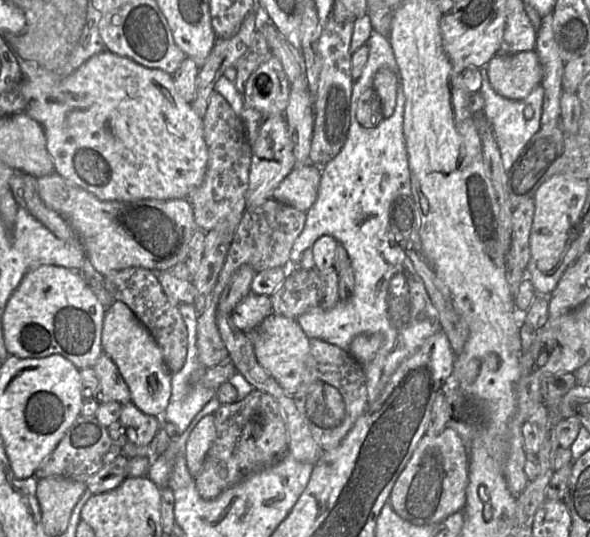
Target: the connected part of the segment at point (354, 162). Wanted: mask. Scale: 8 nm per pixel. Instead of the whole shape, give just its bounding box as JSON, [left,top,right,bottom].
[289,31,442,405]

